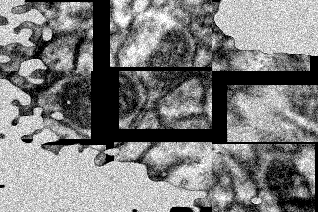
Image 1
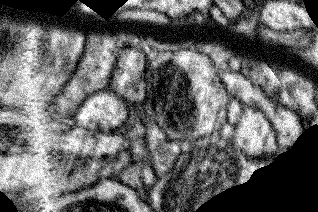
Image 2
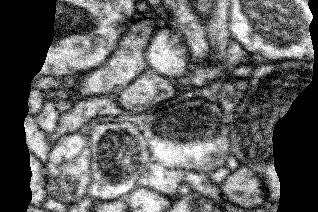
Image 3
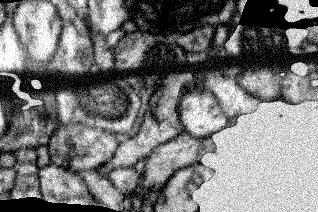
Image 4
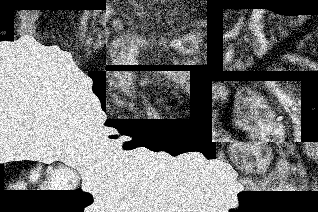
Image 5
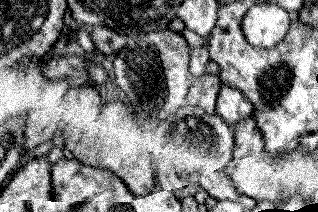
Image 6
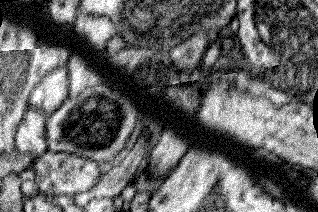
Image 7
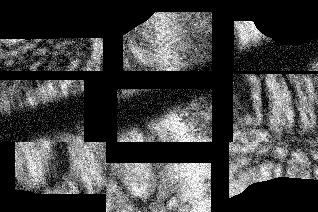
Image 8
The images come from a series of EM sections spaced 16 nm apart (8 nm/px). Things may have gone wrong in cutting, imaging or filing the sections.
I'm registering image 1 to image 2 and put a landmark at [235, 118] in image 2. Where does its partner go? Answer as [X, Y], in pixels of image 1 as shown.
[142, 1]

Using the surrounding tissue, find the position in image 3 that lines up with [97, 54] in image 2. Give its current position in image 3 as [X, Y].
[113, 72]

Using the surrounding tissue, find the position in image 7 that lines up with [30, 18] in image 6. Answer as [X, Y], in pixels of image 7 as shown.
[271, 26]

